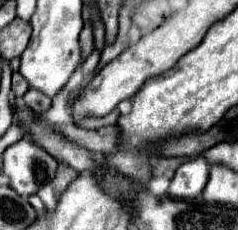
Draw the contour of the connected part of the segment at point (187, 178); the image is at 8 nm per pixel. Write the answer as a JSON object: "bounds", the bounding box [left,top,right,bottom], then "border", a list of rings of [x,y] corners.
{"bounds":[168,156,210,200],"border":[[[202,156],[190,158],[176,170],[176,176],[172,178],[172,184],[168,188],[168,196],[180,198],[180,200],[190,200],[200,196],[208,182],[208,170],[210,166],[206,158]]]}

